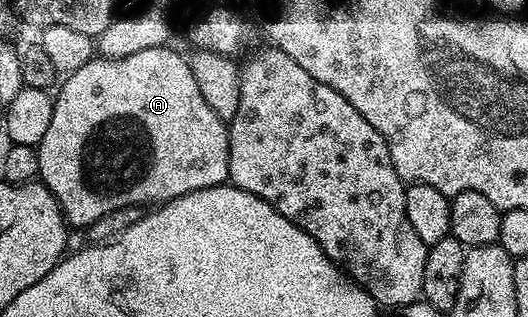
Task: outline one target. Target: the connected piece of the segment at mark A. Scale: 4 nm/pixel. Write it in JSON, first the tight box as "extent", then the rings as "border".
{"extent":[38,46,230,228],"border":[[[168,46],[158,48],[146,48],[146,52],[134,52],[134,56],[122,56],[121,58],[101,58],[94,56],[82,68],[78,68],[74,73],[67,75],[63,79],[64,87],[54,98],[54,116],[50,116],[50,128],[46,128],[46,136],[42,136],[38,147],[38,175],[39,181],[44,183],[46,188],[58,200],[58,204],[64,213],[64,221],[72,228],[86,228],[94,224],[94,220],[99,220],[101,216],[106,216],[114,208],[123,206],[143,207],[144,202],[148,204],[163,204],[171,198],[177,198],[183,194],[189,194],[202,188],[211,186],[223,186],[229,181],[228,165],[230,156],[228,155],[228,126],[202,100],[202,92],[198,92],[198,83],[194,81],[194,72],[190,72],[187,57],[182,53],[175,54]]]}

